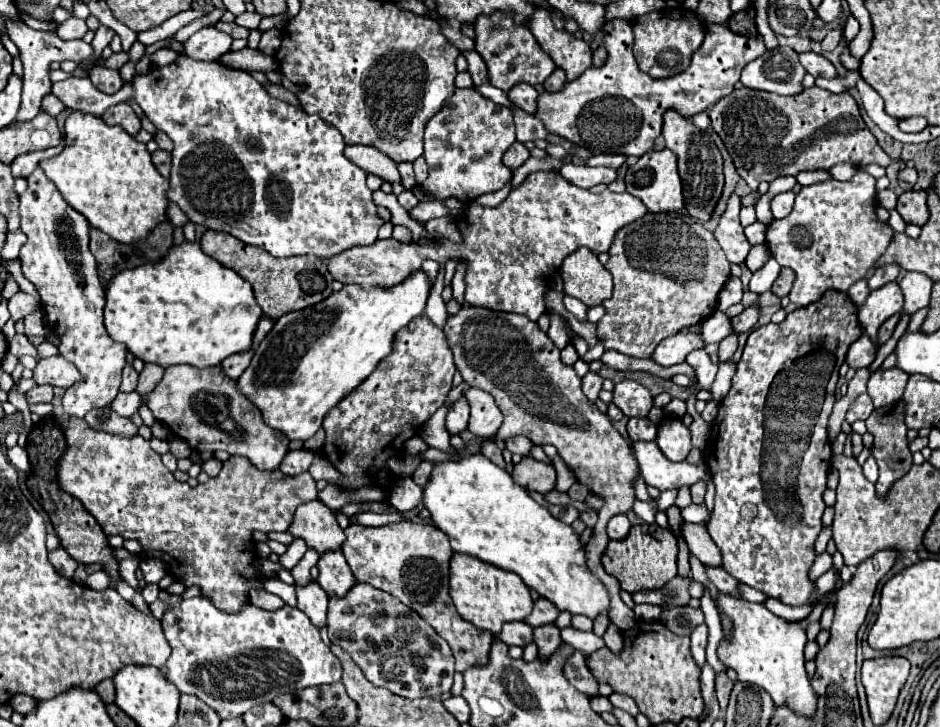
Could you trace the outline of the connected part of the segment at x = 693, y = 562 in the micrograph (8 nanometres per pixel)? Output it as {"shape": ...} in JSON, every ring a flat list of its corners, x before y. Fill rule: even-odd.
{"shape":[[692,554,689,557,689,562,693,580,701,583,702,585,706,586,709,589,711,597,715,605,717,605,718,589,708,579,704,565]]}

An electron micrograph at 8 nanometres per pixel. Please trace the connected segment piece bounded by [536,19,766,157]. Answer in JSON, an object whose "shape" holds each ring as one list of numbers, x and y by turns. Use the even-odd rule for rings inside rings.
{"shape":[[608,21,604,25,604,47,608,51,606,63,602,67,586,69,558,93,544,91,538,97,536,117,544,121,550,133,556,133,576,145,584,145,594,155,626,153,628,157,640,157,652,149,656,137,662,133,666,111,674,109,686,119,706,111,718,99,730,95,734,85,740,81,742,69,766,51,758,37,742,37,730,31,728,25,706,25,704,43,694,51,688,69,674,77,652,79,648,73,642,73,636,59,632,59,630,21]]}

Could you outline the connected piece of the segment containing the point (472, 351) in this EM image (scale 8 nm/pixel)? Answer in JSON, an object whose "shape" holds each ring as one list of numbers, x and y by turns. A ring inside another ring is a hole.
{"shape":[[466,305,458,315,448,317,444,333,464,383,490,393,498,407,506,407,506,419,496,435,500,439,526,435,534,445,554,445,558,455,572,467,578,481,606,501,598,511,594,537,586,545,586,563,610,591,610,621,620,631,632,629,634,611,620,599,620,583,602,567,602,555,610,541,606,525,610,517,628,513,636,499,632,481,640,471,626,439,614,429,612,421,586,399,576,371,560,361,560,349,528,317]]}

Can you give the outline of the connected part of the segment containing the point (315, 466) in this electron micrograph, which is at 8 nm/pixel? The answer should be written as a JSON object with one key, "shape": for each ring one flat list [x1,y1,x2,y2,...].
{"shape":[[316,457,310,465,310,475,314,479,326,479,326,481,338,481,342,475,324,459,324,457]]}

